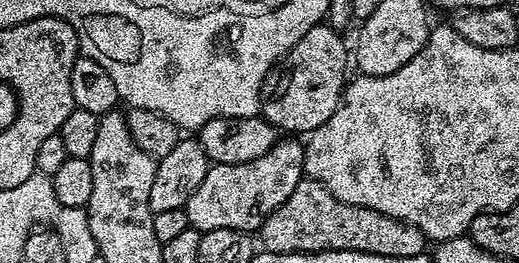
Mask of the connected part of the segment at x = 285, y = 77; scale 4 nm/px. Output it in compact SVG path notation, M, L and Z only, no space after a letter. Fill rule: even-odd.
M326 23L314 25L288 52L286 57L279 62L277 68L267 74L265 82L265 100L261 105L261 116L264 117L270 125L274 125L276 130L285 132L287 135L309 135L333 111L337 111L339 102L343 99L343 91L349 80L347 74L347 65L349 69L349 45L343 42L344 34L338 29L331 28Z

